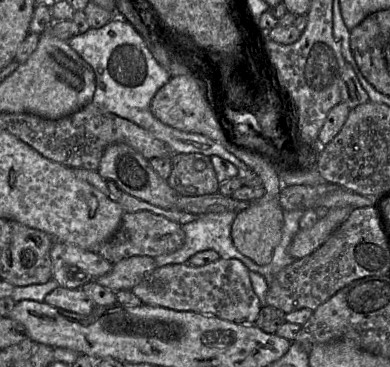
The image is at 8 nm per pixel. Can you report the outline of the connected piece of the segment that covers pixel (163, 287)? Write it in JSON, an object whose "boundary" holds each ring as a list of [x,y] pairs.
{"boundary":[[[221,257],[200,267],[184,263],[156,268],[130,291],[145,305],[213,315],[246,326],[255,326],[262,308],[245,265],[239,260]]]}

